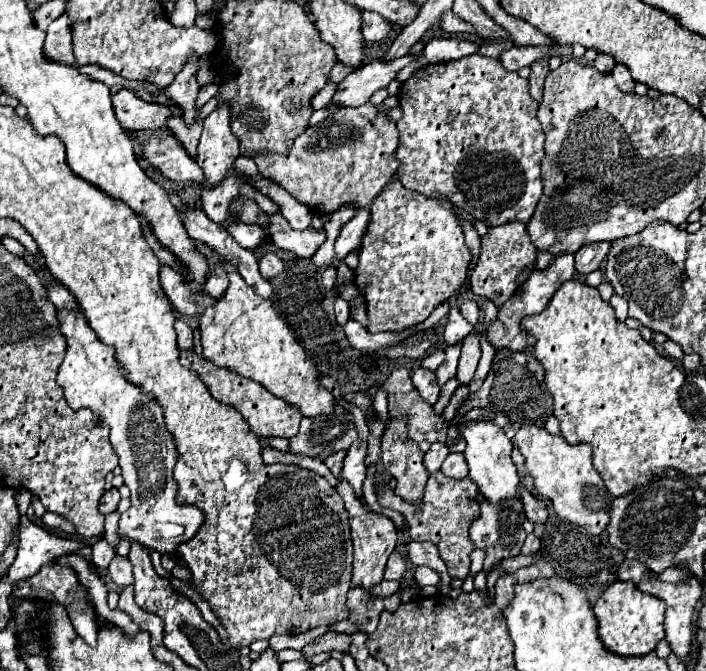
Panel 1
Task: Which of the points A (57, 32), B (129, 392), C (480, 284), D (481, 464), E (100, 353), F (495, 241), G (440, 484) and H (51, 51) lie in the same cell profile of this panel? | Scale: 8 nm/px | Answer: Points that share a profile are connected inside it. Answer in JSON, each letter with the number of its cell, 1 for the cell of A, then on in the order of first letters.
{"A":1,"B":2,"C":3,"D":4,"E":2,"F":3,"G":5,"H":1}

